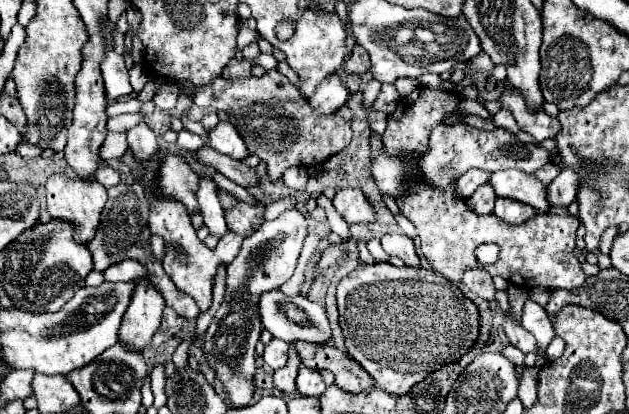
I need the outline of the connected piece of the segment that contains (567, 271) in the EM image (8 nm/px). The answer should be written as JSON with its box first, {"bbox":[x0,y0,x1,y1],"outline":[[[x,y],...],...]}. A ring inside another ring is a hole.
{"bbox":[397,181,587,291],"outline":[[[413,181],[409,195],[403,201],[397,201],[401,213],[417,227],[421,239],[421,251],[431,263],[433,271],[449,279],[451,283],[461,283],[465,271],[485,269],[491,275],[501,275],[511,285],[517,285],[525,291],[535,287],[545,289],[575,289],[587,281],[587,275],[581,269],[579,259],[573,255],[575,231],[579,219],[571,215],[557,213],[537,213],[521,225],[503,223],[497,215],[473,215],[465,201],[453,197],[453,187],[449,191],[437,191]],[[481,243],[497,243],[501,253],[495,265],[483,267],[477,263],[473,251]]]}

